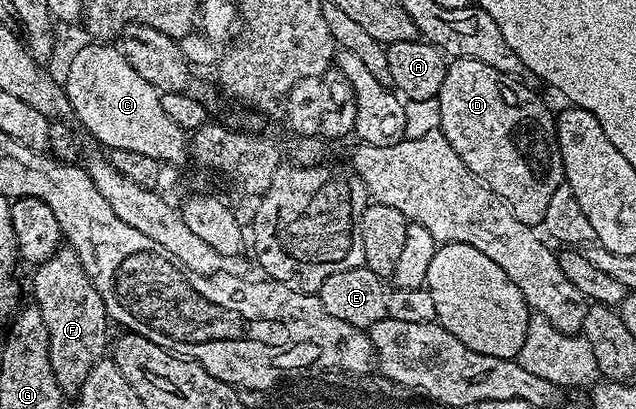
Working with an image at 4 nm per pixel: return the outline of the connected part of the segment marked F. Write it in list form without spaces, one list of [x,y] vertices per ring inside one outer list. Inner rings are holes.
[[[64,245],[45,263],[35,268],[36,276],[32,279],[32,291],[36,294],[35,302],[46,321],[46,333],[50,341],[50,369],[58,381],[61,392],[75,393],[86,381],[90,369],[105,358],[110,347],[108,310],[98,297],[98,289],[82,269],[78,253]],[[105,350],[105,351],[104,351]]]

